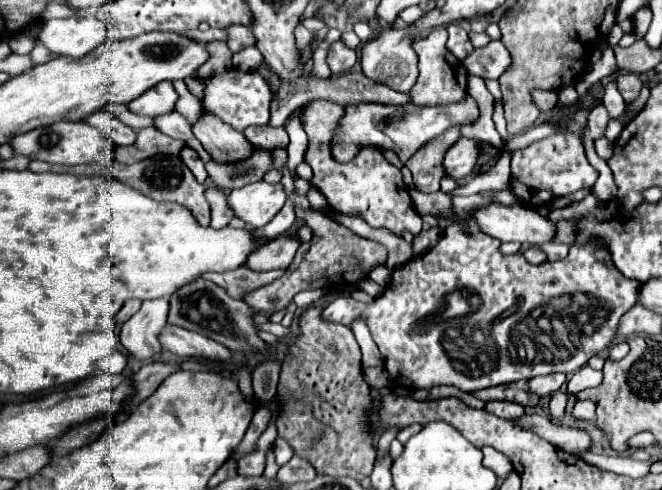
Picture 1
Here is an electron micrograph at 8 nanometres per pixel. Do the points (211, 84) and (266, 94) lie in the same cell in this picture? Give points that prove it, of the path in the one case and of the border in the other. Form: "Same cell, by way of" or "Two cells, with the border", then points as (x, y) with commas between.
Same cell, by way of (262, 96)

